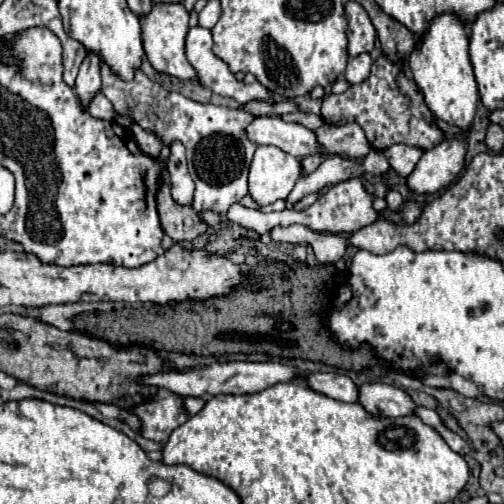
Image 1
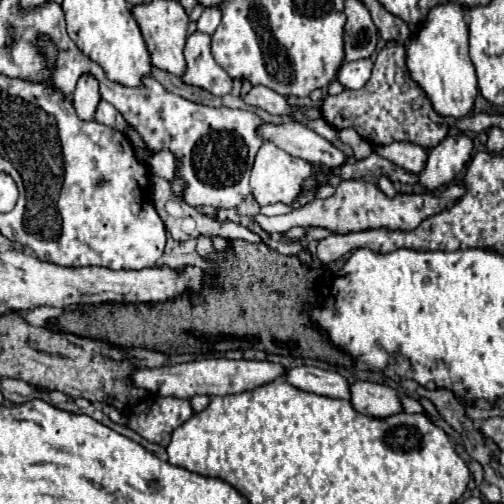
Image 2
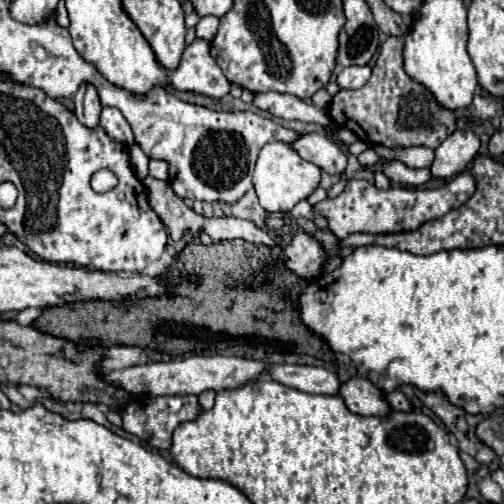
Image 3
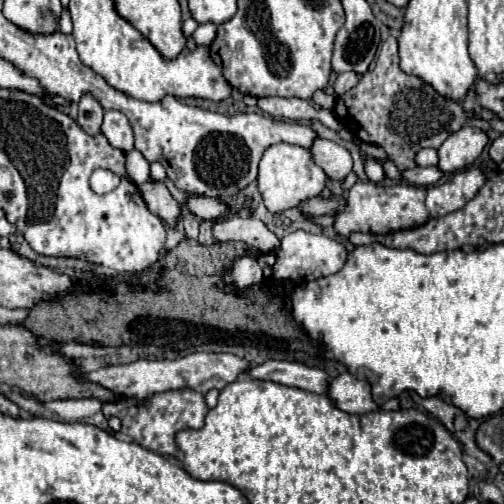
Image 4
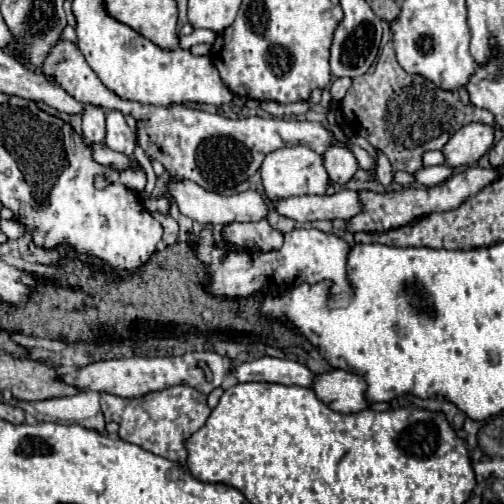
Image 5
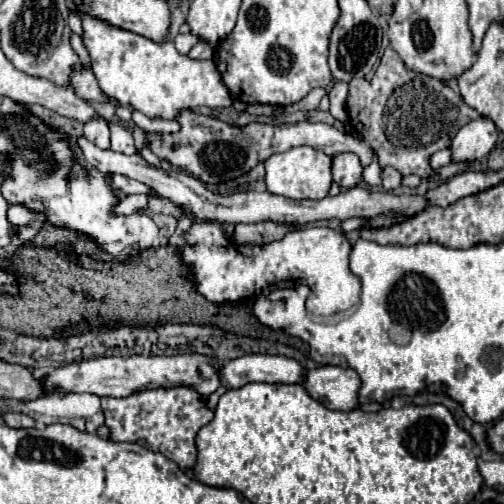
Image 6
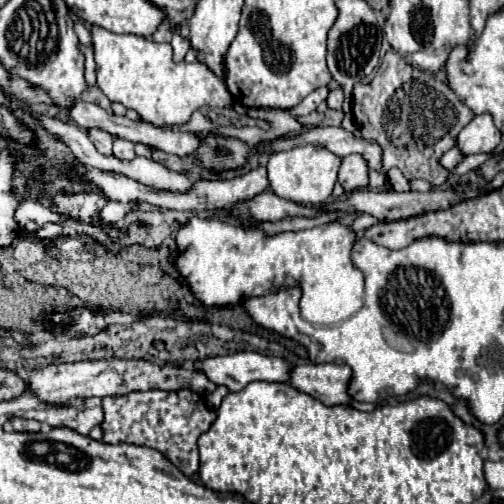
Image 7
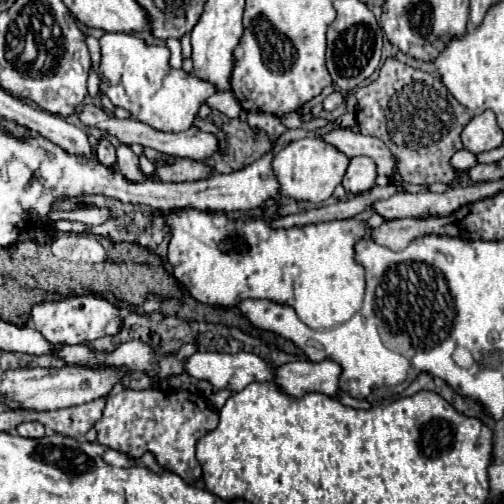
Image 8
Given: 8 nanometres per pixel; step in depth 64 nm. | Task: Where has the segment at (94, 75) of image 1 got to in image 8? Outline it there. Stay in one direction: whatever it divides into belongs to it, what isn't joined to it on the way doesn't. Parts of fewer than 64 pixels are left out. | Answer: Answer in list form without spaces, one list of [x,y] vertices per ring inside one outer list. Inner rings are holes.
[[[100,140],[96,152],[98,152],[98,160],[100,160],[100,164],[106,166],[108,170],[114,170],[114,172],[116,172],[116,148],[114,148],[110,142]]]

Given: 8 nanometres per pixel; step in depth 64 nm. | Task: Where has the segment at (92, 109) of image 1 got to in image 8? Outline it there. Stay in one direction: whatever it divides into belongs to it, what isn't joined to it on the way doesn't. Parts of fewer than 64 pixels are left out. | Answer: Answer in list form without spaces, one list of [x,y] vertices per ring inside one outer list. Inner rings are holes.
[[[122,144],[120,148],[116,148],[116,156],[118,156],[118,172],[132,184],[136,182],[146,182],[148,178],[144,176],[144,172],[140,170],[140,162],[138,156],[130,150],[130,146]]]

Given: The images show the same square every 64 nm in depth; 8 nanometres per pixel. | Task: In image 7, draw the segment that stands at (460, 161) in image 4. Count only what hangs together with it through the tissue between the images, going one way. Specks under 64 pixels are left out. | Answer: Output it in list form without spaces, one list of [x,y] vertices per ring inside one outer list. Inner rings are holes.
[[[490,114],[474,116],[470,124],[466,124],[458,134],[458,148],[464,154],[478,154],[478,152],[494,152],[500,144],[502,134],[494,126]]]

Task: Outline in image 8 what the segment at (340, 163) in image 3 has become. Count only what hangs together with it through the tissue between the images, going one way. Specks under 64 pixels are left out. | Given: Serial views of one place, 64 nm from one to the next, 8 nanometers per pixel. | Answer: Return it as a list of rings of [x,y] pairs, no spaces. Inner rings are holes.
[[[358,156],[350,160],[348,172],[342,180],[342,186],[346,188],[346,192],[358,194],[358,192],[368,192],[376,186],[376,162],[368,156]]]

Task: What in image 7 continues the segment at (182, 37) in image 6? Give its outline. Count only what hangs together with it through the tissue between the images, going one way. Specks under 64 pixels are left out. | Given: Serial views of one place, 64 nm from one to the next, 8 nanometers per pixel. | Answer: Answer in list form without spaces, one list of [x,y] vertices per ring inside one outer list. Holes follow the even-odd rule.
[[[174,34],[174,38],[172,38],[170,44],[174,48],[174,62],[182,62],[184,56],[186,56],[186,52],[190,50],[190,42],[186,38],[182,38],[180,34]]]

